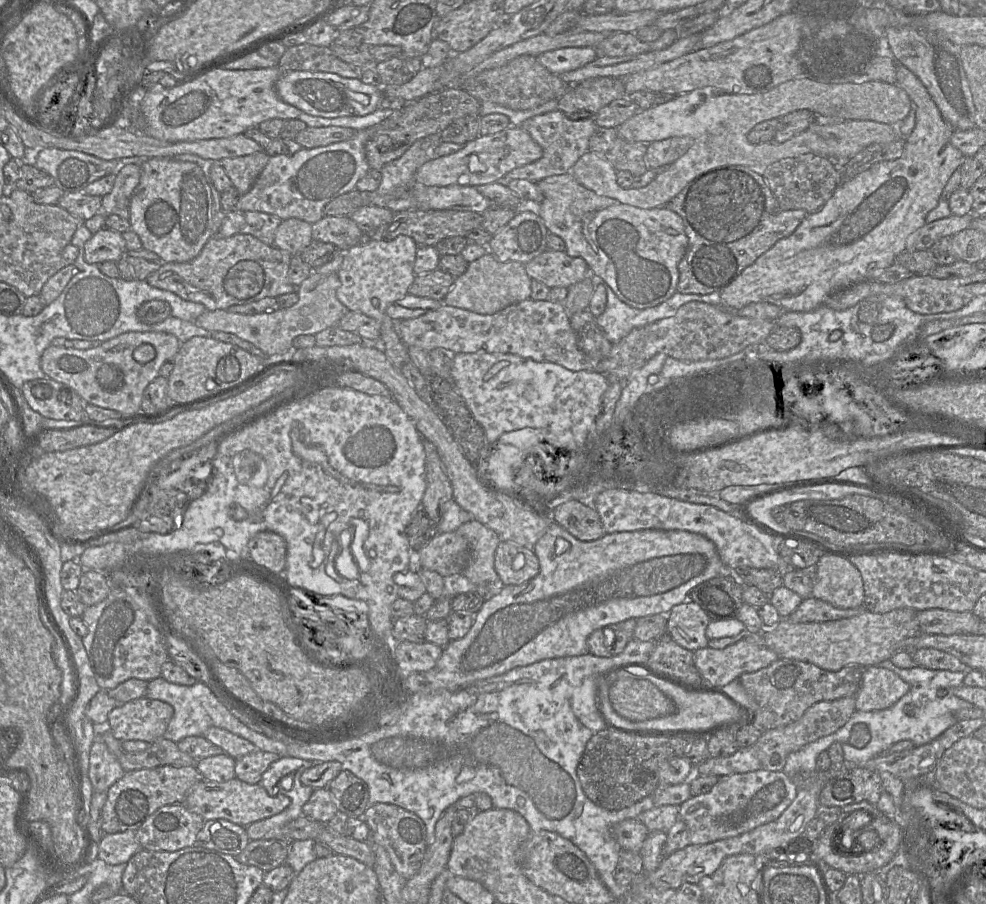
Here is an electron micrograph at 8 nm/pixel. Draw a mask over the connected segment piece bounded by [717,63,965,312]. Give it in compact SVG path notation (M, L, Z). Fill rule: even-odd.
M897 63L896 67L896 84L906 91L916 108L915 127L912 133L905 138L905 147L901 157L895 160L877 163L856 177L842 181L829 200L818 211L807 214L805 219L791 235L777 241L753 264L746 267L728 286L721 291L717 291L720 293L722 307L740 310L751 303L766 302L780 307L784 312L811 312L824 305L827 297L833 293L864 281L874 281L873 279L878 277L895 262L899 254L909 249L909 240L913 237L915 232L926 224L928 213L938 205L942 191L952 174L962 165L965 156L951 144L950 139L954 130L941 115L926 87L914 73L900 63Z

